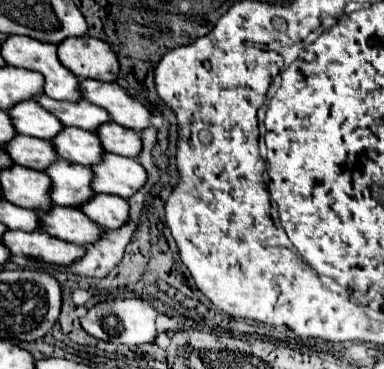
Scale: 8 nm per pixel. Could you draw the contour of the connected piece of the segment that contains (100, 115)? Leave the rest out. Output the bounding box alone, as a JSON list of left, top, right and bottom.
[31,94,109,132]

